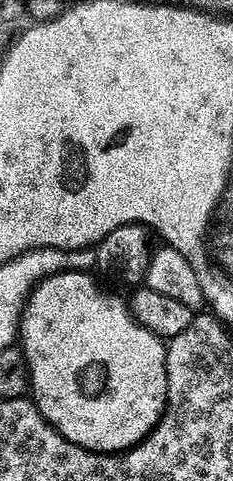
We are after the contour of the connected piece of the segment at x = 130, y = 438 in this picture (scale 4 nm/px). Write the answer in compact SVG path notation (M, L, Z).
M65 271L46 276L35 283L26 303L22 308L22 315L18 320L18 344L22 349L23 363L26 365L27 387L30 389L30 399L36 409L44 415L46 422L56 428L66 439L92 452L107 452L115 454L123 452L140 443L157 424L168 402L168 379L166 378L166 344L156 333L151 332L133 318L132 311L123 299L119 300L112 292L107 292L102 285L87 271Z

